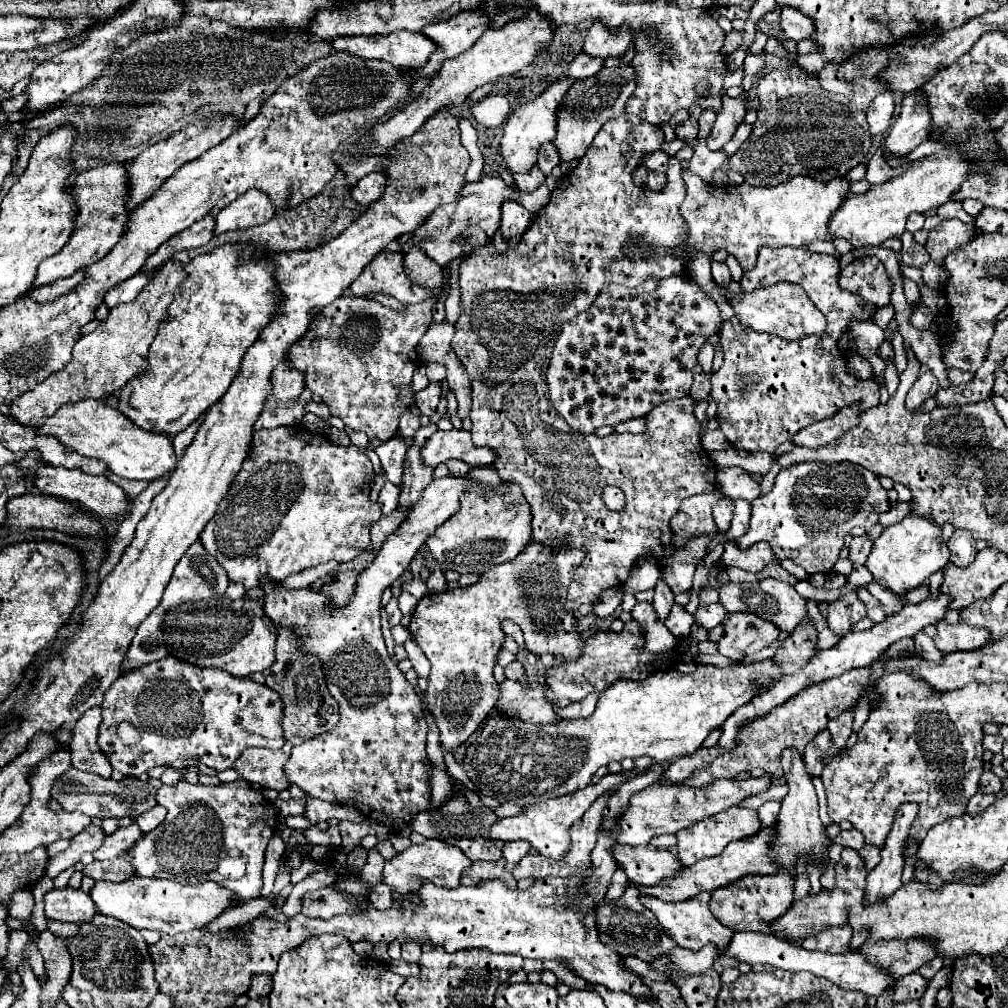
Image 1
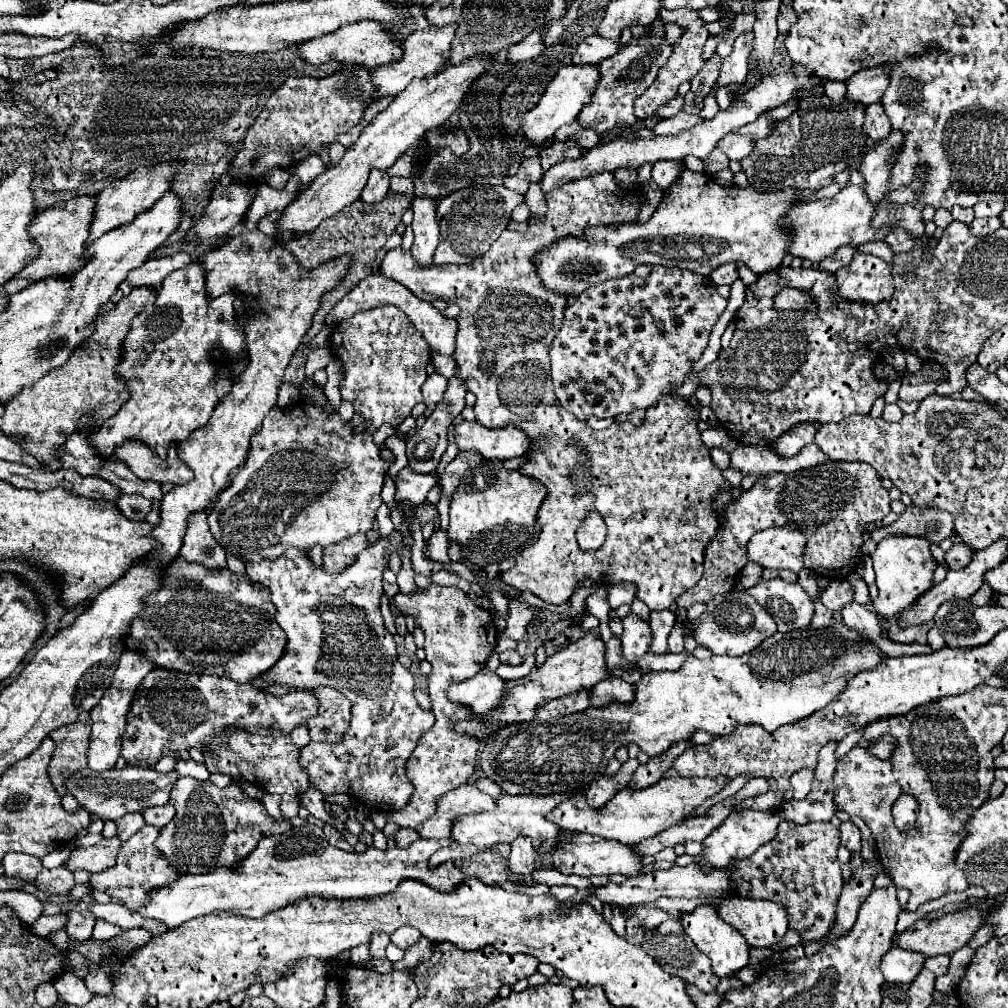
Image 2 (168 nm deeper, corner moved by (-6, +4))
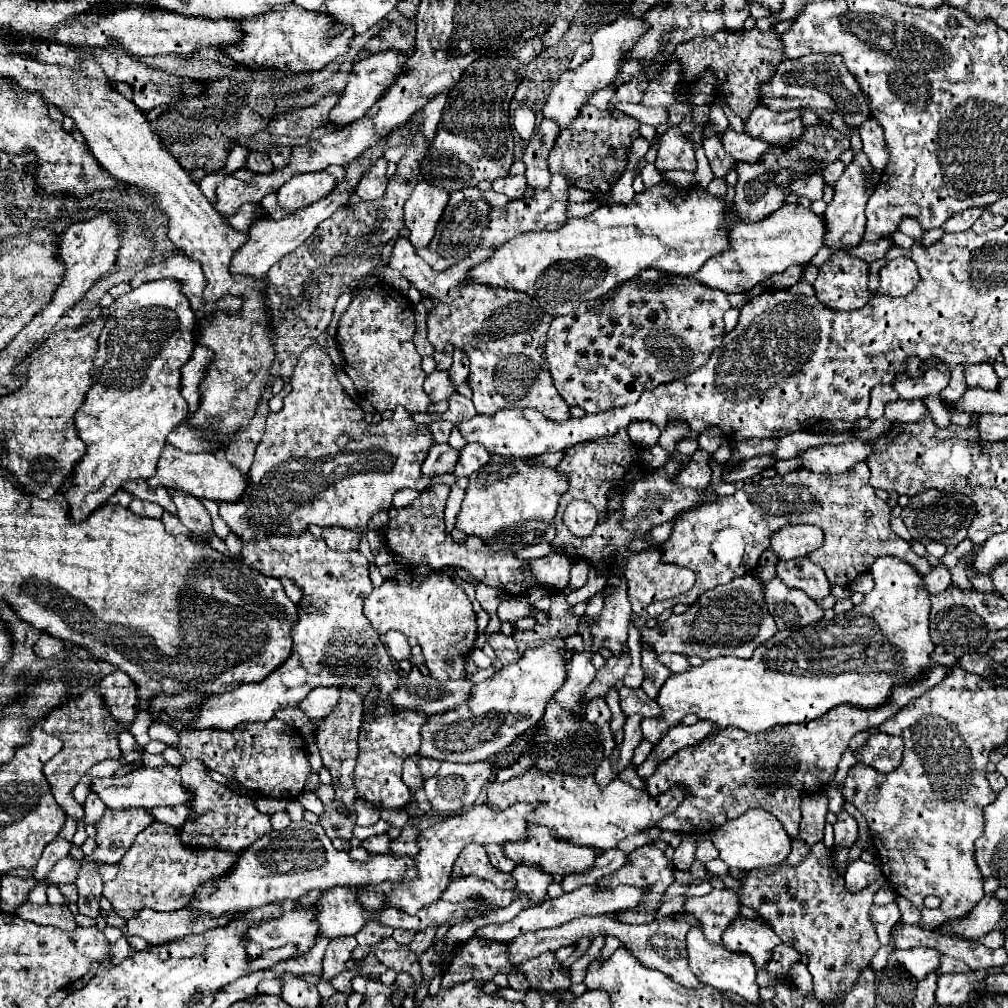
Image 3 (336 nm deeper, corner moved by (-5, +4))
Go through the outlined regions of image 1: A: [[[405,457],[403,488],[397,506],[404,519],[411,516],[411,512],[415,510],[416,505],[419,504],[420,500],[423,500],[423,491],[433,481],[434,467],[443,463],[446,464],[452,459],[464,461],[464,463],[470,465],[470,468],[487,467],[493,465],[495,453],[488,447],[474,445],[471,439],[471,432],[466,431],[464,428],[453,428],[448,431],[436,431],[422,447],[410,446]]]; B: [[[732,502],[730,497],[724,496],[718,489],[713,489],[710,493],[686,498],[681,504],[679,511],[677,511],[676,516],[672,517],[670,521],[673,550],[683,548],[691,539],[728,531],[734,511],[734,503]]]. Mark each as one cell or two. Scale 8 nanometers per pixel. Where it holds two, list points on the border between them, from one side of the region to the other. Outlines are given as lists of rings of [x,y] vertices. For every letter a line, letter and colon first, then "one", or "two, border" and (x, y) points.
A: two, border (421, 447), (419, 449), (420, 461), (426, 467), (432, 468)
B: two, border (725, 496), (714, 506), (711, 513), (716, 532)

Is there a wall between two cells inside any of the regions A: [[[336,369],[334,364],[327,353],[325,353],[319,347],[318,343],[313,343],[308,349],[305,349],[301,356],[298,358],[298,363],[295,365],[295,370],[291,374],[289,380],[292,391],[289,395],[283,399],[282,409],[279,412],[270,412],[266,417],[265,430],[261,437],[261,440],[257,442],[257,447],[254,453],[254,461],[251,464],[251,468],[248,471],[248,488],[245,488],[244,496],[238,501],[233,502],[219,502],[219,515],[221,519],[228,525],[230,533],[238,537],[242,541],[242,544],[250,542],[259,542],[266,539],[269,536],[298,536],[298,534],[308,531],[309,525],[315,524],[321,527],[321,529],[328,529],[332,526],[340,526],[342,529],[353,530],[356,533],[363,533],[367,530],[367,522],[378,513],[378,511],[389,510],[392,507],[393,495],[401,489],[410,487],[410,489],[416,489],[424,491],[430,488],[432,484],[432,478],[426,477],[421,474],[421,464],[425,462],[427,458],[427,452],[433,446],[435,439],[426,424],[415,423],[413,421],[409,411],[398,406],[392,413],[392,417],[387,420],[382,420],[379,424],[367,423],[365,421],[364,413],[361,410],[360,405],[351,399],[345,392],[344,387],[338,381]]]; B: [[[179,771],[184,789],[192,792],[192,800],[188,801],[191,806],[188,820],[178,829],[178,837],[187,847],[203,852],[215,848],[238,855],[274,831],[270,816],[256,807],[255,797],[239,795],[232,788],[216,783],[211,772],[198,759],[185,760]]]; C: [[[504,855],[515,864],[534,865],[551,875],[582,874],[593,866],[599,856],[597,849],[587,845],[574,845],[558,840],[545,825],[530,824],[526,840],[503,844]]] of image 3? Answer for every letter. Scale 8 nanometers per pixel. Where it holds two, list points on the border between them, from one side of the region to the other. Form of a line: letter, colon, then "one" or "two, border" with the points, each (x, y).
A: one
B: one
C: one

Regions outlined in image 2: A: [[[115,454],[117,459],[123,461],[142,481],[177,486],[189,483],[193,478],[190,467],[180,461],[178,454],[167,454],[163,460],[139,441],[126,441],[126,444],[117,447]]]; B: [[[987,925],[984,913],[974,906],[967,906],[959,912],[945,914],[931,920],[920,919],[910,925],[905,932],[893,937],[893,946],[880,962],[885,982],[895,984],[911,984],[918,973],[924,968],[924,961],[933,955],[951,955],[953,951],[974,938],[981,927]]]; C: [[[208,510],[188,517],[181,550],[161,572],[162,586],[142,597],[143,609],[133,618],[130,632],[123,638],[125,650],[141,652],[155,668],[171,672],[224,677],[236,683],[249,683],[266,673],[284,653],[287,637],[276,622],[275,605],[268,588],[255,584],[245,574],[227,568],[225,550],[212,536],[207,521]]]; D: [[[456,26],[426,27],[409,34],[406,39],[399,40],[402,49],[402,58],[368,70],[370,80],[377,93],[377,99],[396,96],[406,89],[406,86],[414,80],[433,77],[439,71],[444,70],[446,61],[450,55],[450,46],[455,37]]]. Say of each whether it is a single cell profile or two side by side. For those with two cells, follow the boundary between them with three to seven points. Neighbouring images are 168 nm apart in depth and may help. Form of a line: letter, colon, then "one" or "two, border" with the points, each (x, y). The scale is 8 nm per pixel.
A: one
B: two, border (894, 945), (918, 950), (926, 957)
C: two, border (178, 554), (189, 561), (199, 562), (212, 569), (226, 568)
D: one

